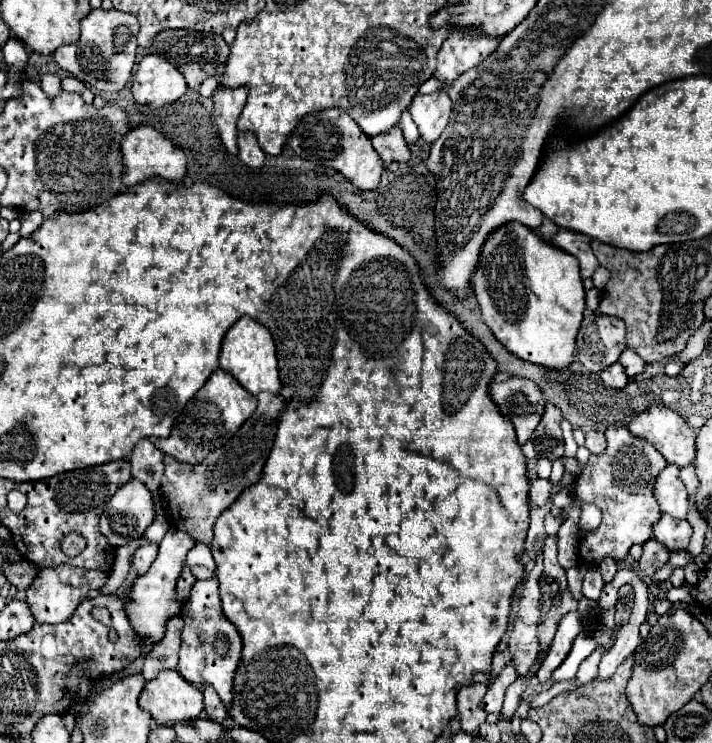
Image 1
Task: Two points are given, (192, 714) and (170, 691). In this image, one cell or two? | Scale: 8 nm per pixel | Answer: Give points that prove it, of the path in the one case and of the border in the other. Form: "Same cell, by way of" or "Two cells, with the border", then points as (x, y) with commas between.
Same cell, by way of (185, 694)

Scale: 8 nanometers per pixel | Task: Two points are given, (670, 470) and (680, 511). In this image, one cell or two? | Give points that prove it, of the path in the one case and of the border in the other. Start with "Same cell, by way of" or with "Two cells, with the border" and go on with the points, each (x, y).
Same cell, by way of (671, 493)

